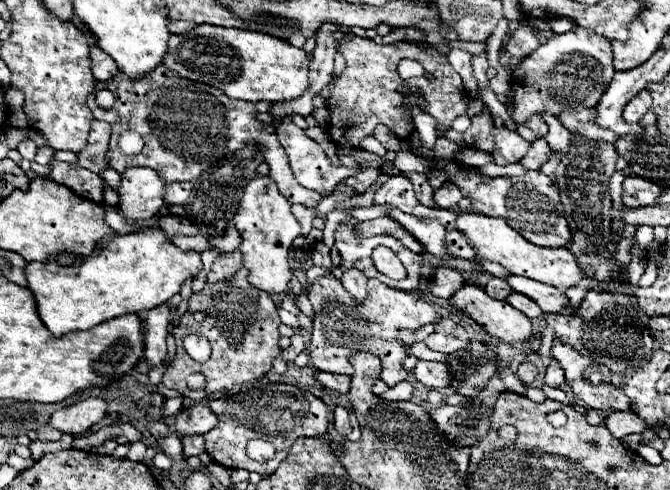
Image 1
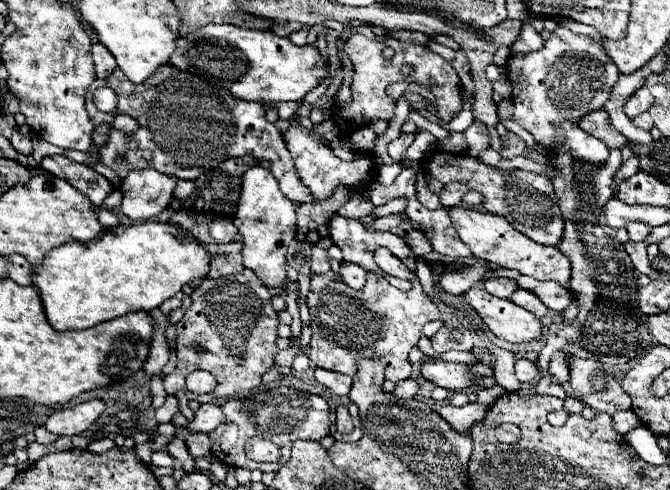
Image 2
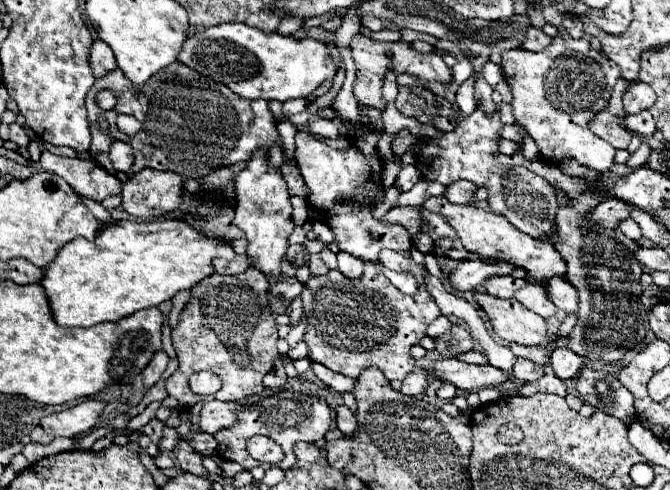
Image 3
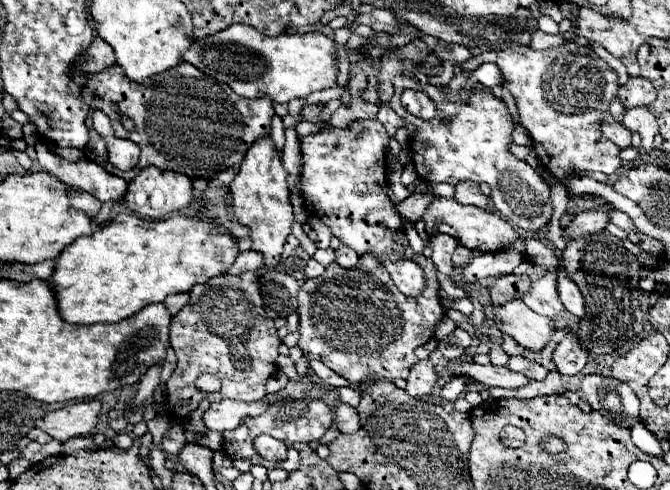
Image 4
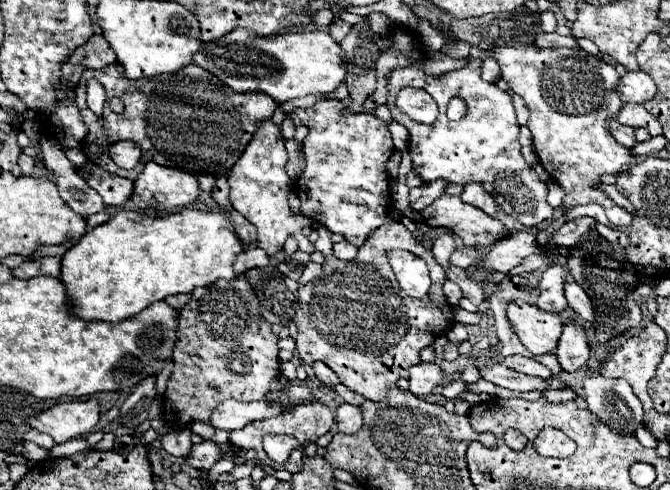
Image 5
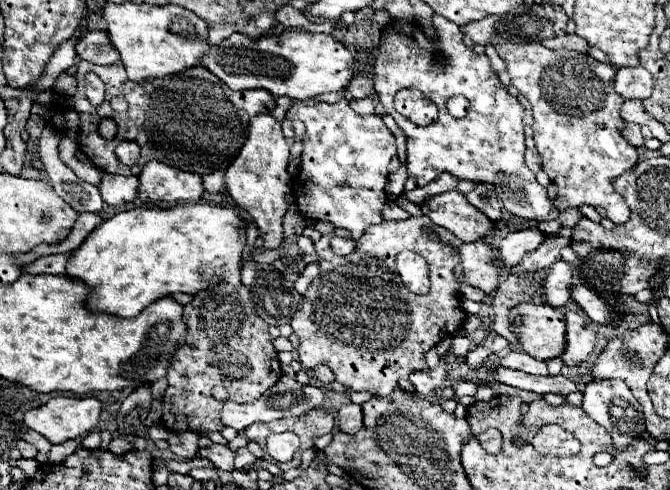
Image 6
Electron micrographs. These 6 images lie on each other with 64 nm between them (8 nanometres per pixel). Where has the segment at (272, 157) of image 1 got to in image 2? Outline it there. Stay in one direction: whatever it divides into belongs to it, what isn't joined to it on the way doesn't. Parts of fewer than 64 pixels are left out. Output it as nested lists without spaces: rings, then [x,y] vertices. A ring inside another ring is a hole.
[[[160,66],[150,76],[150,102],[148,102],[148,82],[136,86],[126,80],[126,76],[116,68],[108,78],[96,80],[88,92],[86,92],[86,110],[94,126],[108,126],[108,140],[98,150],[100,162],[104,162],[108,168],[112,168],[122,180],[130,170],[140,168],[154,168],[164,174],[174,174],[182,180],[196,180],[202,174],[208,174],[210,170],[216,170],[222,162],[230,158],[242,158],[246,154],[270,160],[272,172],[276,174],[276,180],[280,182],[282,192],[296,202],[312,202],[312,194],[304,184],[300,184],[296,176],[296,168],[292,164],[290,152],[276,130],[272,122],[266,120],[266,110],[260,102],[246,102],[234,98],[226,88],[210,84],[202,76],[180,72],[172,66]],[[162,76],[164,76],[164,88],[162,88]],[[100,86],[112,88],[120,102],[116,112],[100,112],[92,104],[92,92]],[[116,114],[128,114],[138,120],[140,130],[134,134],[134,140],[138,142],[136,150],[126,148],[126,134],[112,128],[112,120]],[[118,154],[124,154],[128,158],[126,164],[116,164],[114,158]]]

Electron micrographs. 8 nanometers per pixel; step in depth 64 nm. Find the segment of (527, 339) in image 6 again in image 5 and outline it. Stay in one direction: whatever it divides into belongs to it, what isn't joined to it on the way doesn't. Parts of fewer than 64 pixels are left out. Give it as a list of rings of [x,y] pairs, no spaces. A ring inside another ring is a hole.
[[[516,300],[508,306],[508,320],[530,354],[542,356],[556,352],[556,344],[564,328],[560,314],[544,312],[528,302]]]

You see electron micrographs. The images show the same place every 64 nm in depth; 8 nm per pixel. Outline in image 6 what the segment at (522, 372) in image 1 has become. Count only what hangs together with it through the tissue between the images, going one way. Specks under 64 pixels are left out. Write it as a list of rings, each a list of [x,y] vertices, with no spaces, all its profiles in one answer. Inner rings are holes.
[[[510,352],[508,356],[504,356],[500,360],[502,366],[506,368],[514,368],[514,370],[522,370],[522,372],[528,372],[528,374],[540,374],[540,376],[548,376],[548,368],[546,368],[546,362],[542,360],[536,360],[532,358],[530,354],[526,352]]]

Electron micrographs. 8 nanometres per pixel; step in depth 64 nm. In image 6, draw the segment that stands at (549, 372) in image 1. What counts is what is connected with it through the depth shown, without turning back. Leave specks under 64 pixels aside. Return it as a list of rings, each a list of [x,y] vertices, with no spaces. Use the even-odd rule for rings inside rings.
[[[566,312],[566,350],[562,354],[564,364],[574,366],[586,360],[594,350],[596,330],[594,324],[580,312]]]

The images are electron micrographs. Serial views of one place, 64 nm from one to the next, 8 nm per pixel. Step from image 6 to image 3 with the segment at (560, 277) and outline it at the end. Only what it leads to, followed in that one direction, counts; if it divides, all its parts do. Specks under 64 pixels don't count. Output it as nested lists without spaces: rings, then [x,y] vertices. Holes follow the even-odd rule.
[[[534,280],[534,282],[530,282],[526,288],[518,290],[518,292],[514,294],[514,298],[516,298],[518,302],[522,302],[528,310],[544,316],[546,320],[552,318],[552,316],[556,316],[556,312],[558,312],[558,308],[552,306],[552,300],[548,300],[546,282],[536,282],[536,280]]]

